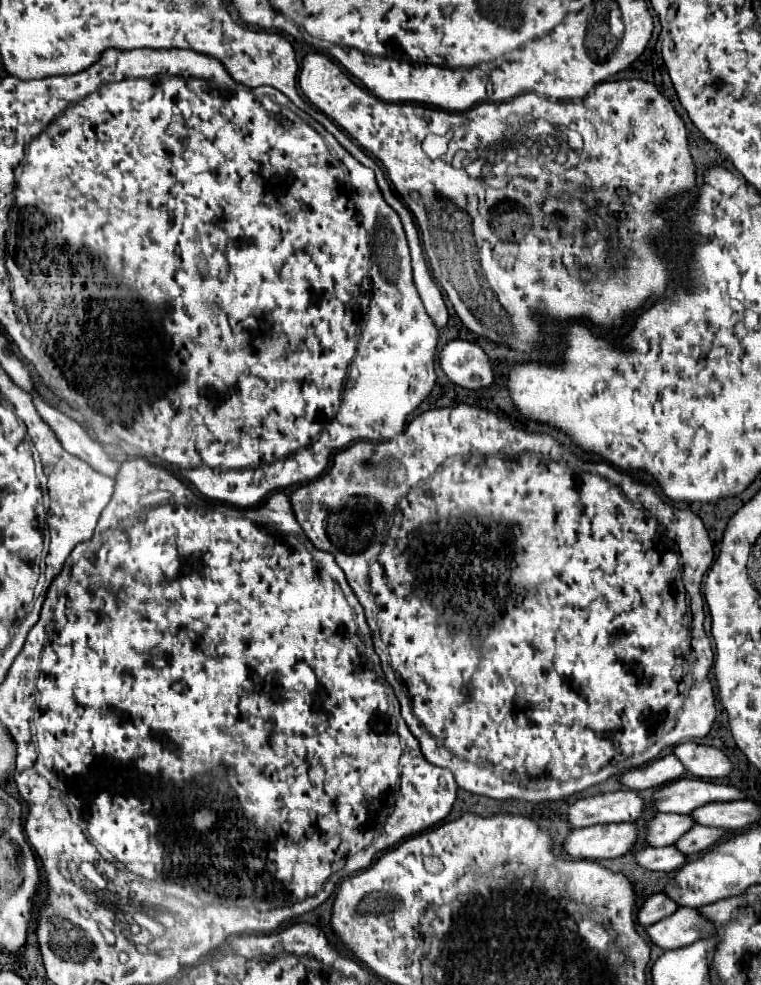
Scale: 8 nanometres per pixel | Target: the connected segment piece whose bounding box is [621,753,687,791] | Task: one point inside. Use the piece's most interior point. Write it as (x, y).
(667, 769)

